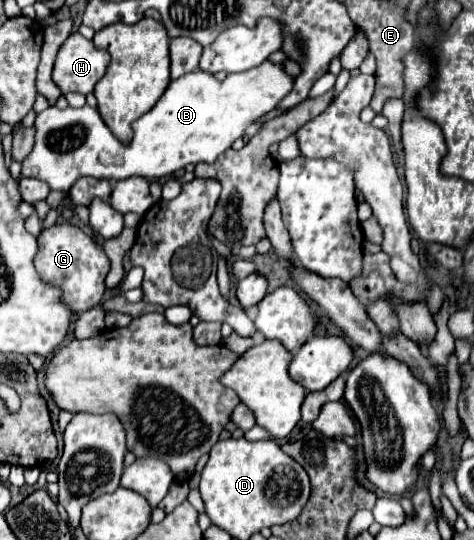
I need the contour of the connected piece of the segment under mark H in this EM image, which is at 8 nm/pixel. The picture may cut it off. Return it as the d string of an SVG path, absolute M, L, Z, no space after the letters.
M72 33L58 53L52 77L62 93L78 91L82 95L88 95L102 79L108 63L108 51L96 49L94 43L86 37L82 37L80 33Z

